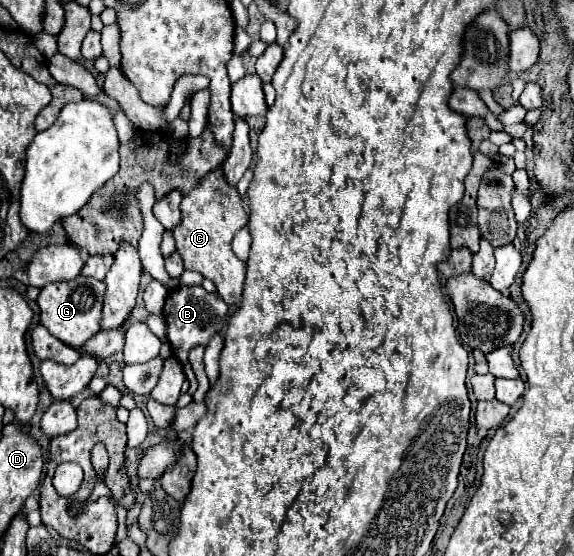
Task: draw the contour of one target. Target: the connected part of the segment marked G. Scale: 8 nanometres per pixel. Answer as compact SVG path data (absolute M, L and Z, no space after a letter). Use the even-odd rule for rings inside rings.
M75 277L71 281L59 281L59 283L49 283L47 287L41 289L37 297L37 305L41 309L39 321L47 331L67 343L69 347L79 349L87 339L91 339L99 331L99 319L101 319L101 309L103 309L103 293L105 293L105 283L91 279L91 277Z

